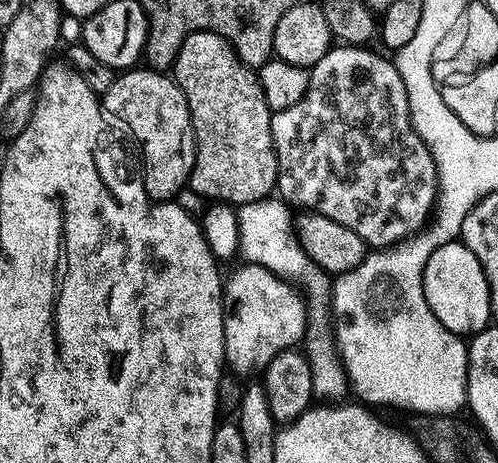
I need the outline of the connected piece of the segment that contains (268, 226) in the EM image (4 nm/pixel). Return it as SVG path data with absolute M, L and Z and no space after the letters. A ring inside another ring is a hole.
M267 199L237 206L237 252L240 257L242 255L243 262L264 267L291 283L303 281L306 284L304 297L308 302L308 324L304 334L304 356L310 365L314 397L327 397L330 400L327 402L338 403L343 400L341 397L345 395L346 389L348 393L348 374L332 332L332 317L328 312L332 301L332 285L327 274L314 264L305 247L298 241L296 221L293 216L290 218L290 213L292 214L291 206L281 199Z

